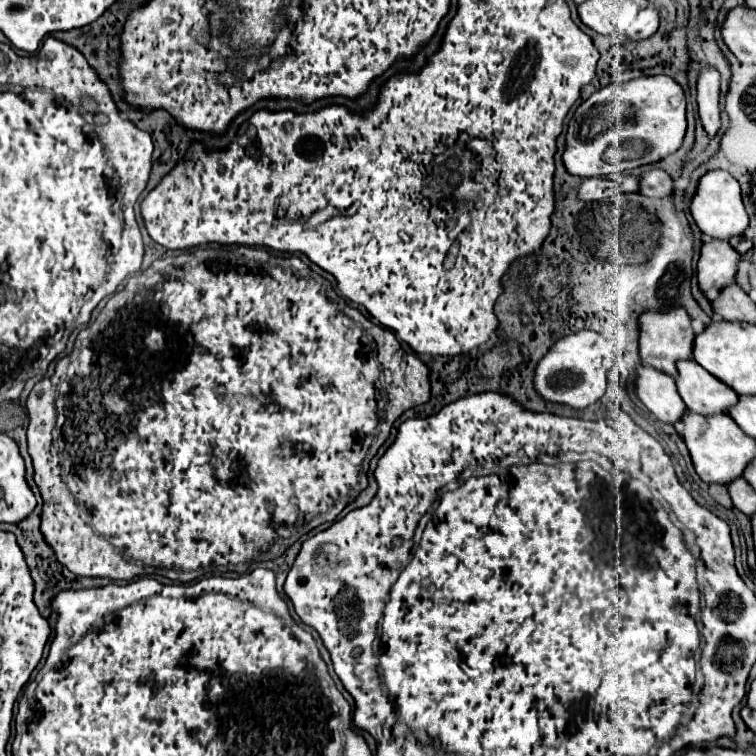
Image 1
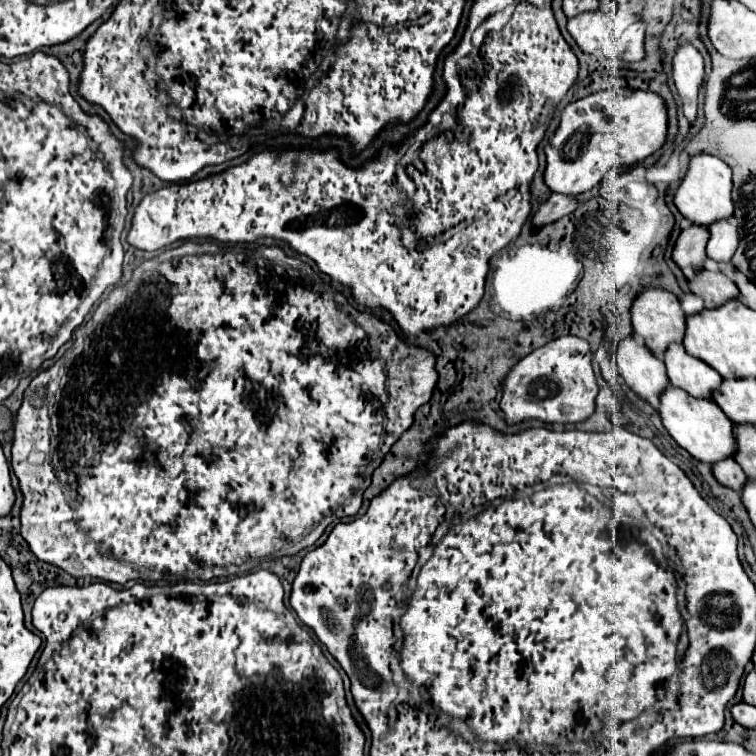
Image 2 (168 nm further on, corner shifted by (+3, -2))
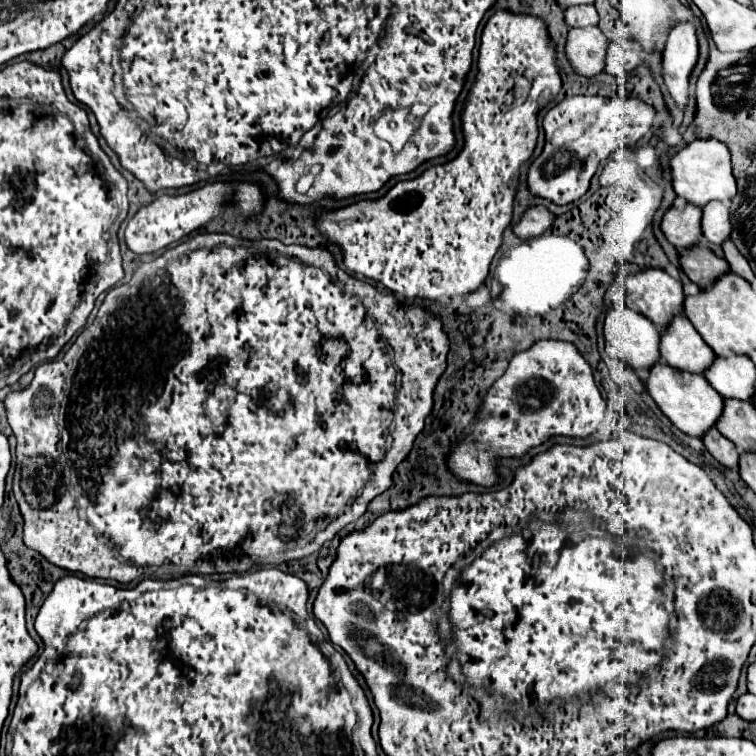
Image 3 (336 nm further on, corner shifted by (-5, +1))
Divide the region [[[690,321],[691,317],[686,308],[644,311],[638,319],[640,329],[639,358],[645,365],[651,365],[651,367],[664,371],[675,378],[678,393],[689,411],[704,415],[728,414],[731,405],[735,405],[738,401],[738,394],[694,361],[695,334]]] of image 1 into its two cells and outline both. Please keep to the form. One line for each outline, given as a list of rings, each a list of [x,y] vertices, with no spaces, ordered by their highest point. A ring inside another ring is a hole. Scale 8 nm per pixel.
[[[673,308],[668,311],[644,311],[638,319],[639,358],[645,365],[651,365],[659,371],[677,378],[676,363],[679,360],[693,358],[693,343],[695,334],[692,330],[691,317],[686,308]]]
[[[694,358],[676,363],[676,388],[687,409],[704,415],[728,414],[731,405],[738,401],[738,394],[708,373]]]

